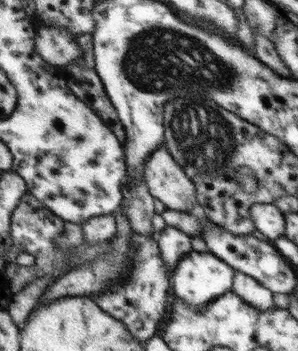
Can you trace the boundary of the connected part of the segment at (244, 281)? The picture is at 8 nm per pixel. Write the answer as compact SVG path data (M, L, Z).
M236 270L232 292L239 294L248 305L252 305L260 312L275 309L274 297L270 289L262 286L256 279Z

